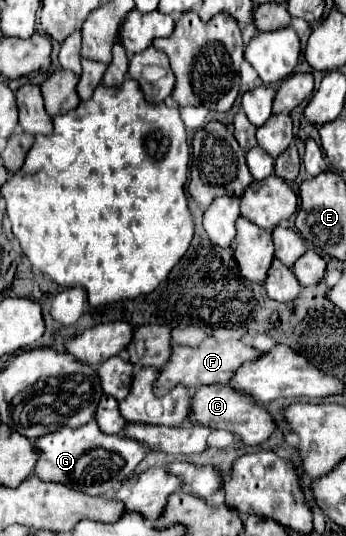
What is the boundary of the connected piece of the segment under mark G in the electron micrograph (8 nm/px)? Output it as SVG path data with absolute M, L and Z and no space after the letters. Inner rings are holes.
M96 421L76 429L64 427L56 433L42 435L34 447L38 451L38 463L34 465L34 475L38 479L48 483L62 483L86 495L112 495L146 455L142 443L122 435L104 435Z

